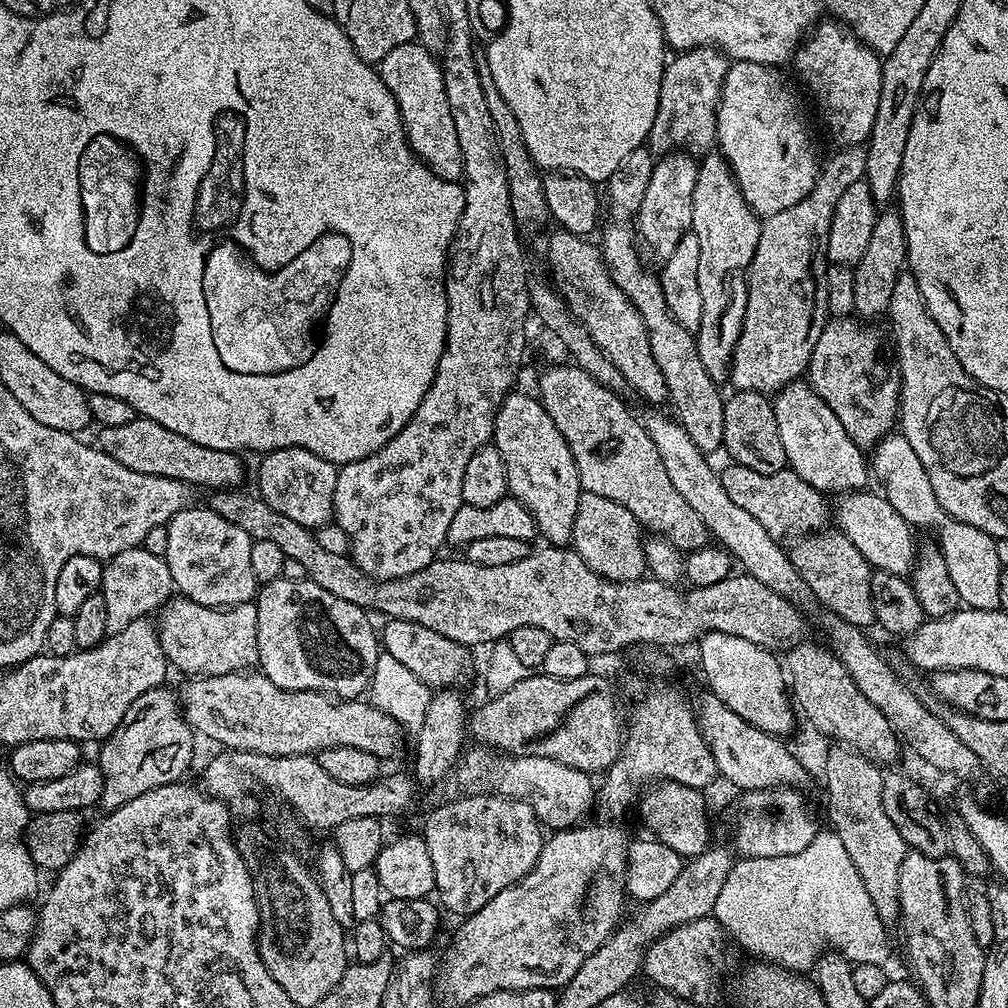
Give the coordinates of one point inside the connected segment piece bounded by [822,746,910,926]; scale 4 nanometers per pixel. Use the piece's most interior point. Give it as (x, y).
(854, 784)

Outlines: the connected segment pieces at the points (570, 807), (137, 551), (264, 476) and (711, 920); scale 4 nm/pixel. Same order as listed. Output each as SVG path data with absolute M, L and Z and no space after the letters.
M512 756L505 760L508 761L496 772L495 791L501 796L529 804L545 829L577 827L591 808L593 811L598 792L594 784L592 788L593 777L589 773L574 770L574 766L566 766L562 762L554 762L554 758Z
M143 546L122 550L122 554L112 557L104 564L99 595L106 602L106 626L109 633L122 630L135 620L151 617L174 595L168 561L158 554L150 554L150 550Z
M279 448L263 453L259 460L260 469L256 472L255 487L258 495L270 506L274 506L278 514L286 514L286 518L298 522L298 526L313 530L333 523L337 465L301 448Z
M708 915L678 925L657 937L644 952L642 972L648 975L661 992L669 992L697 1006L712 1004L720 996L724 975L728 972L728 944L730 937L716 917Z

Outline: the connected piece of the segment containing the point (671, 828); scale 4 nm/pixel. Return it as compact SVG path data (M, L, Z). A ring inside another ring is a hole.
M673 780L653 783L639 797L638 809L644 824L658 842L670 846L681 858L698 856L710 847L708 841L708 817L710 811L703 801L701 789L682 786Z

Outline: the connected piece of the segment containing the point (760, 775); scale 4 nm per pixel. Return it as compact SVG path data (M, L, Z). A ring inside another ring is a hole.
M704 694L694 708L696 721L702 730L702 738L706 738L706 746L710 746L710 754L714 754L717 773L725 776L738 790L753 792L759 788L794 788L810 780L810 775L799 764L798 758L792 756L791 747L781 737L771 736L758 726L750 726L746 718L738 718L726 702L711 694Z

